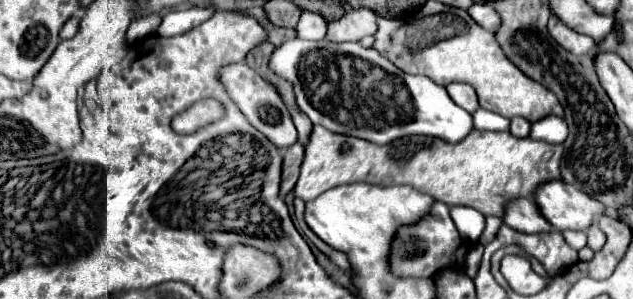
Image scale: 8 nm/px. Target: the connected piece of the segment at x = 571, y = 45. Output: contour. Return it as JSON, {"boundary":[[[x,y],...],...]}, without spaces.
{"boundary":[[[551,17],[549,19],[549,25],[547,25],[547,31],[549,35],[565,49],[565,51],[571,51],[573,55],[587,55],[593,47],[595,47],[595,41],[587,35],[581,35],[577,31],[571,31],[567,25],[563,25],[557,17]]]}

